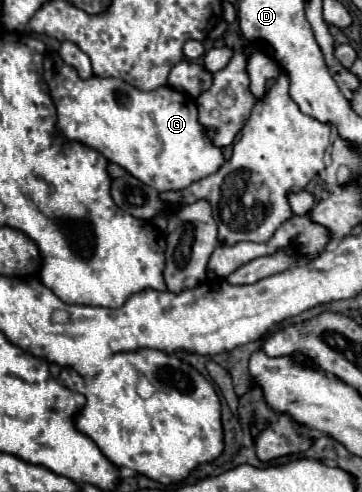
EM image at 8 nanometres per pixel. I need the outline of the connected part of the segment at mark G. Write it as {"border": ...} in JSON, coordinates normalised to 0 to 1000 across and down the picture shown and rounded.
{"border":[[[130,108],[124,116],[124,165],[157,217],[169,274],[285,311],[434,388],[500,388],[622,331],[610,303],[588,295],[588,266],[550,250],[539,205],[500,185],[472,177],[384,185],[307,157],[229,165],[157,108]]]}

